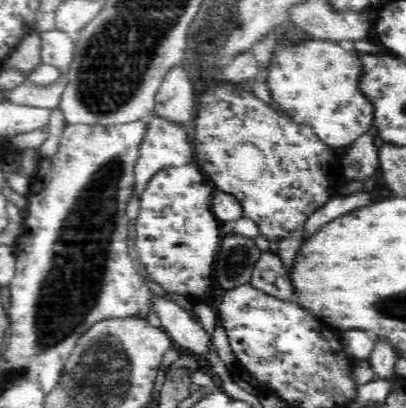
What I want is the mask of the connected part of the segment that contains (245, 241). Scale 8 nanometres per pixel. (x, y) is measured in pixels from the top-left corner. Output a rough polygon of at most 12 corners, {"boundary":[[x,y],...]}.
{"boundary":[[224,233],[214,262],[223,290],[249,284],[255,238]]}

